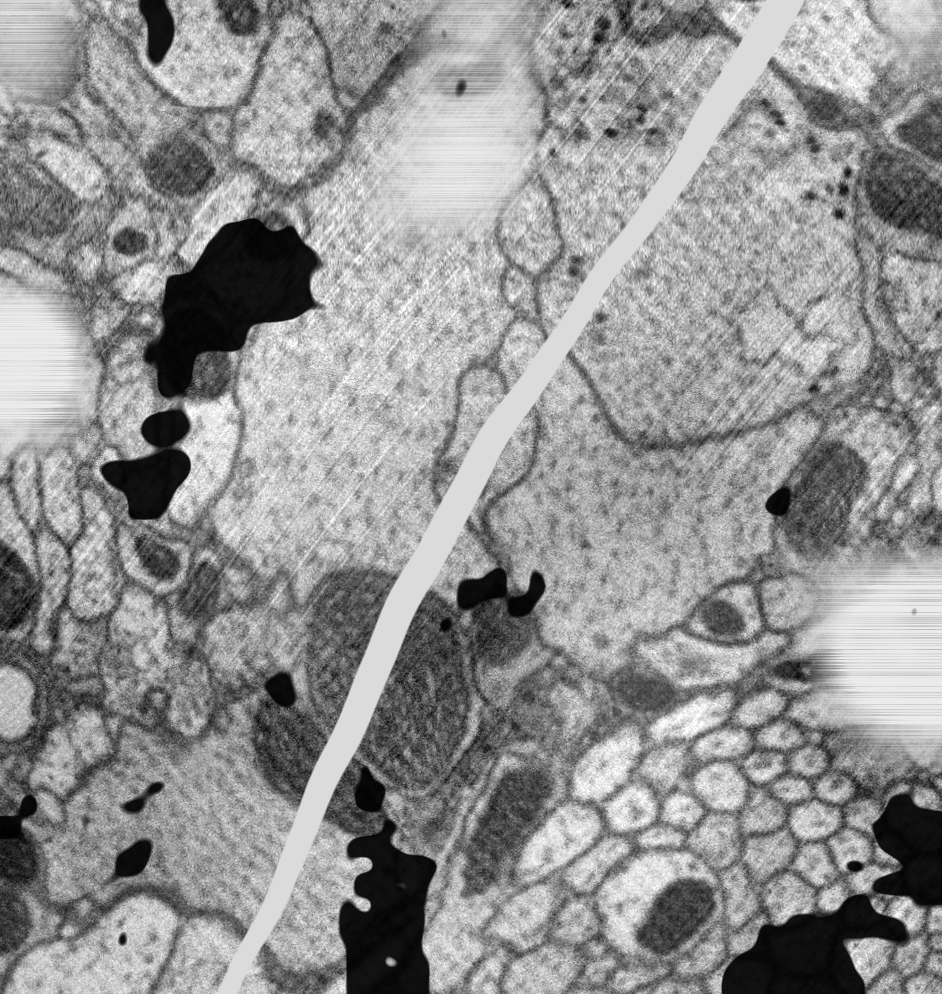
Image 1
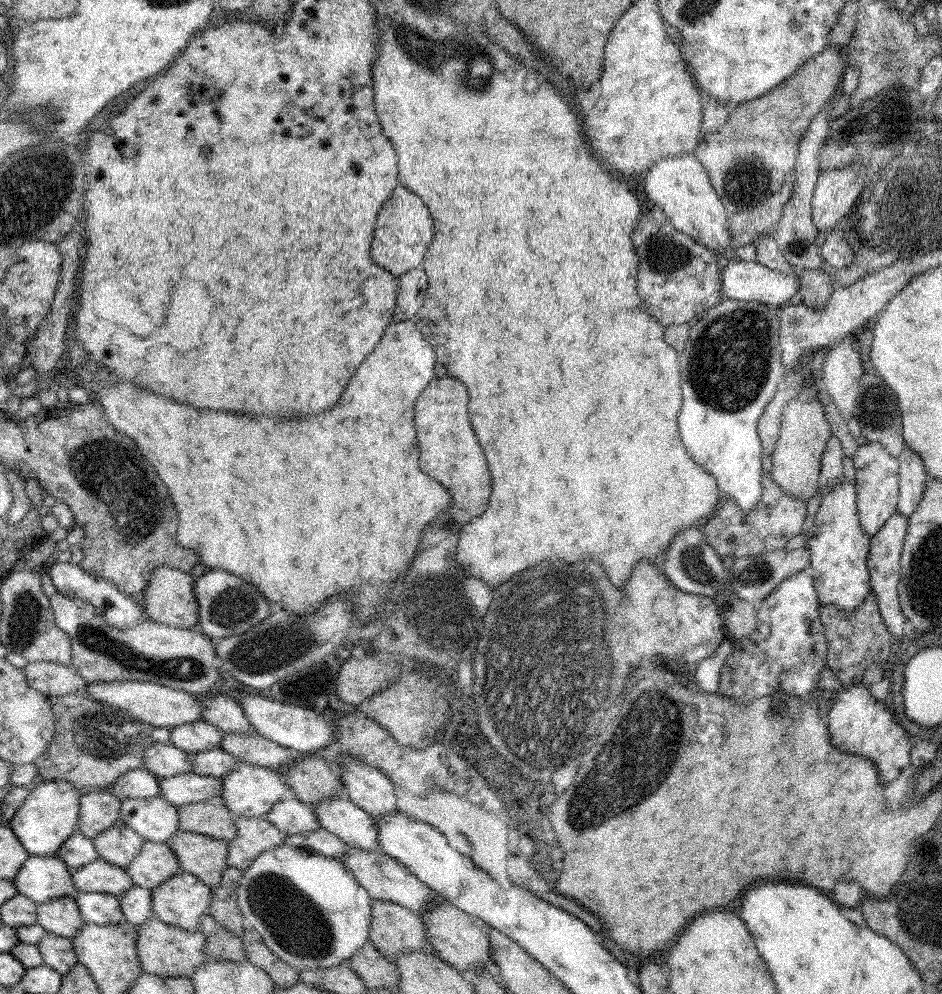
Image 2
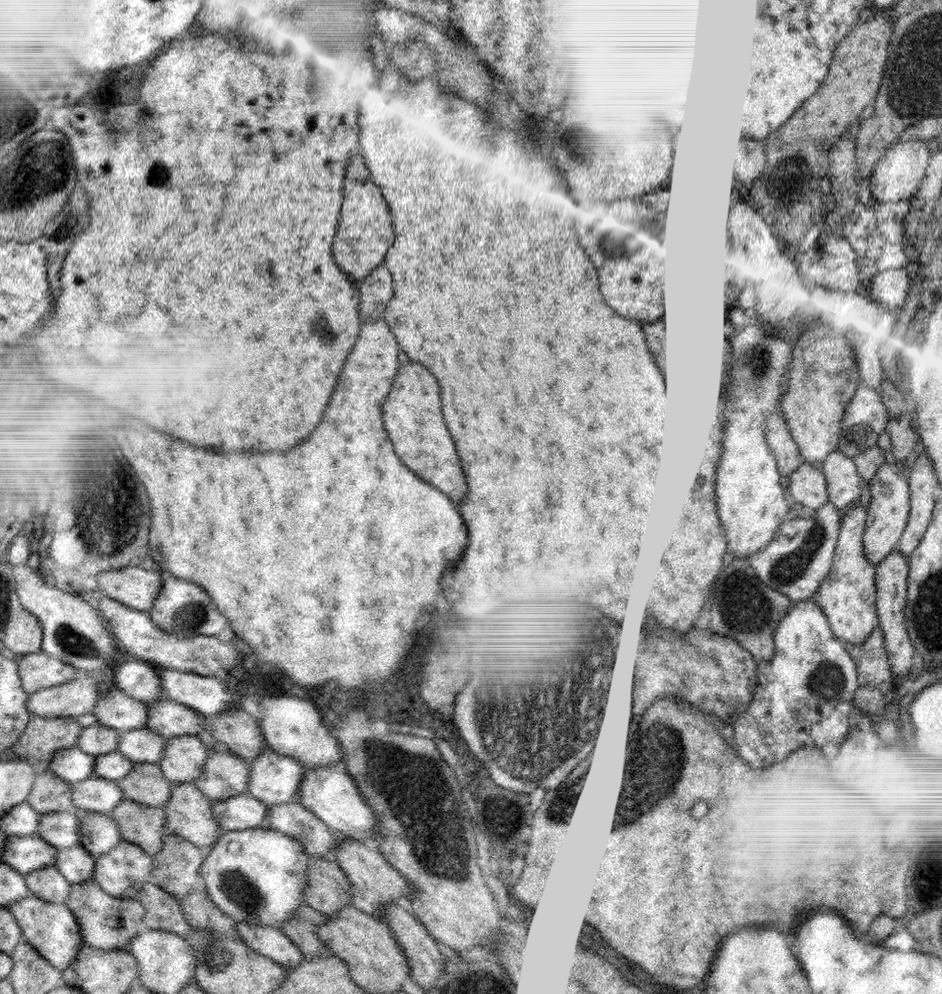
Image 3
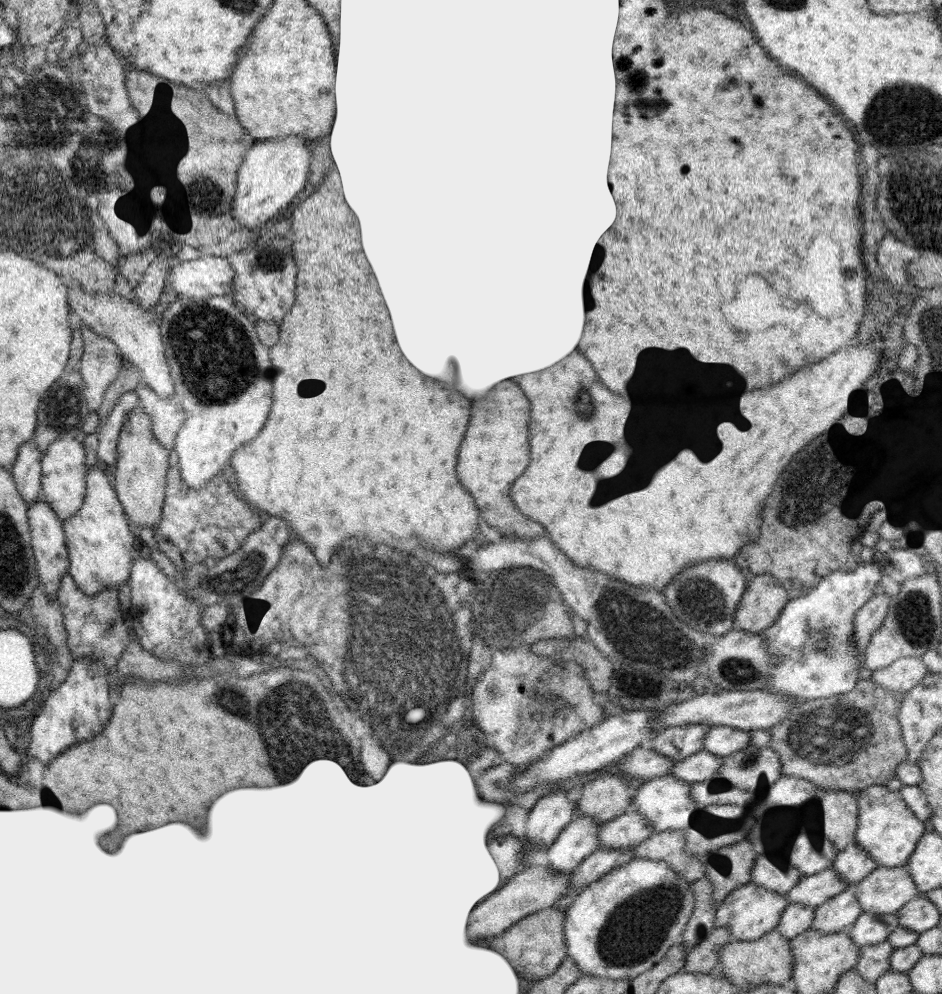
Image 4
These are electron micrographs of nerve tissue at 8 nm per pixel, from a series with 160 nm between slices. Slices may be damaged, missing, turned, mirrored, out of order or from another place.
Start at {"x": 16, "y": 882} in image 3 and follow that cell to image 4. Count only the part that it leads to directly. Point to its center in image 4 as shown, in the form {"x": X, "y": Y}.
{"x": 871, "y": 928}

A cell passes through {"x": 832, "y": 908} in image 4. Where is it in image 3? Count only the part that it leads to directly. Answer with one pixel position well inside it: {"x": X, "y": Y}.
{"x": 46, "y": 884}

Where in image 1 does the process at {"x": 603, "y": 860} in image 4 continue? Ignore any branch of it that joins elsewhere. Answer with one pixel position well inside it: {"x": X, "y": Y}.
{"x": 661, "y": 837}

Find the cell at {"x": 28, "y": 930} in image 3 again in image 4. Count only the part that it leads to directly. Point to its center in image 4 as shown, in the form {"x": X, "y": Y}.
{"x": 819, "y": 959}

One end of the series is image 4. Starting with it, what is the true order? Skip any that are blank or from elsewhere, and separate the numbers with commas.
4, 2, 1, 3

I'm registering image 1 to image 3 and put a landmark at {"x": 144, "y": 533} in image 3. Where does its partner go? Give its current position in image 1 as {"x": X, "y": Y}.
{"x": 776, "y": 544}

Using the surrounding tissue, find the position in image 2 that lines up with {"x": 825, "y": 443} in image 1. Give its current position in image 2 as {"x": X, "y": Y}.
{"x": 121, "y": 440}

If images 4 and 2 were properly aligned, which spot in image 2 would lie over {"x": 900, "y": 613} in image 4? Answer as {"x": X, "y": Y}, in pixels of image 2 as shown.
{"x": 41, "y": 613}

